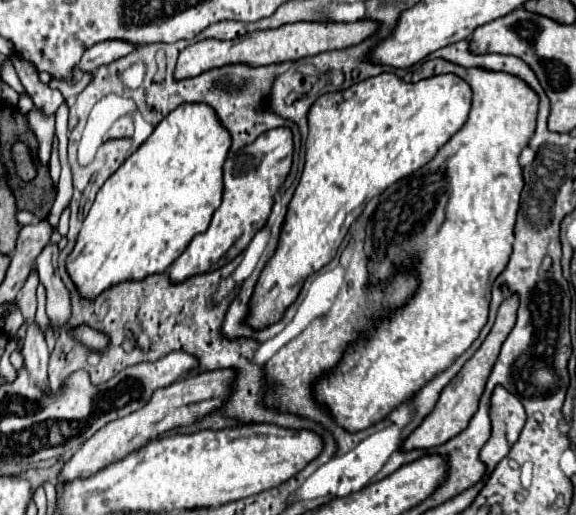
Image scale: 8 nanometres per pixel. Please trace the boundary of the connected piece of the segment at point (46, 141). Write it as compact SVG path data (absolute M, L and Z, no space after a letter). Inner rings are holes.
M32 107L28 111L28 125L34 131L38 139L38 159L42 165L48 167L50 163L50 153L52 153L52 143L54 143L54 125L56 125L56 115L44 115L38 107Z

